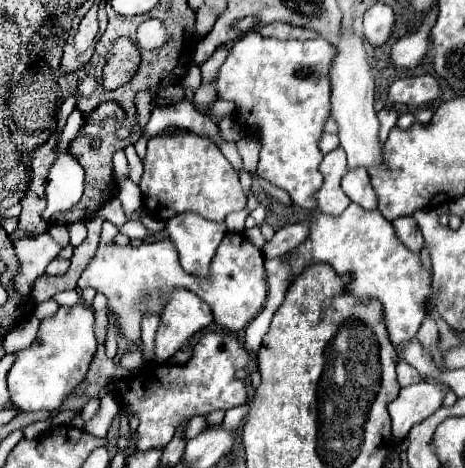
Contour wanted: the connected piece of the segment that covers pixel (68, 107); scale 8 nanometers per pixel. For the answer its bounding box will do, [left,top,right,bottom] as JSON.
[57,97,76,132]

